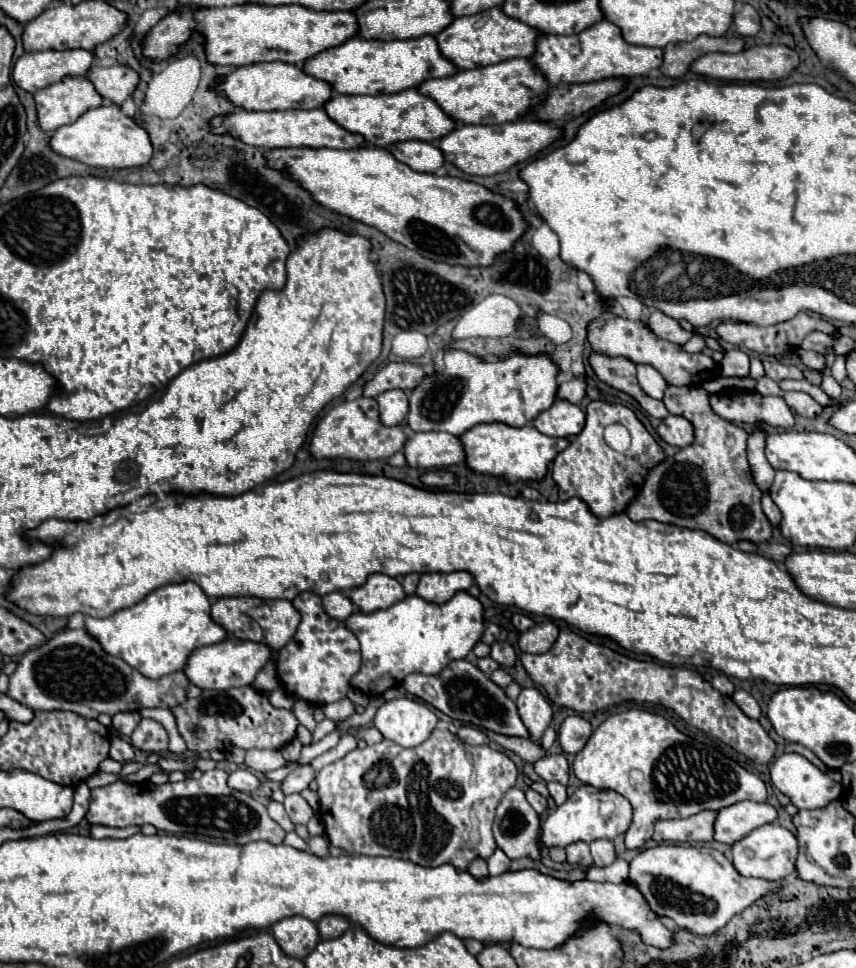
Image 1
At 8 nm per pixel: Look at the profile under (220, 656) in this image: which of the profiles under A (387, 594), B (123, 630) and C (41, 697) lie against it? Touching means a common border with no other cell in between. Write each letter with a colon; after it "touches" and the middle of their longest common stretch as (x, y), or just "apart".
A: apart
B: touches (199, 648)
C: touches (186, 676)

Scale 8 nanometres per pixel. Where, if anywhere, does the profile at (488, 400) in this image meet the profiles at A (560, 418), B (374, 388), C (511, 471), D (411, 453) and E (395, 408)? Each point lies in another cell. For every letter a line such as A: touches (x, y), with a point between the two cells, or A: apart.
A: touches (543, 410)
B: touches (416, 385)
C: touches (495, 422)
D: touches (436, 431)
E: touches (407, 408)

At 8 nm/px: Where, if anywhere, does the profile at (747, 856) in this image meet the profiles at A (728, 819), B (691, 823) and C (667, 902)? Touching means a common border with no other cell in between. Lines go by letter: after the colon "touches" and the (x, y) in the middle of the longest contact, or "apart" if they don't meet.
A: touches (752, 830)
B: apart
C: touches (750, 876)

